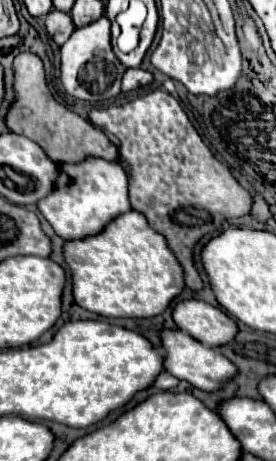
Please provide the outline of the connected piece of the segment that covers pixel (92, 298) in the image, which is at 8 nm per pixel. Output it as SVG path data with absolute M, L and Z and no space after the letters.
M126 212L110 220L102 232L96 236L86 236L80 240L66 240L62 248L64 262L72 272L72 296L74 302L94 314L106 318L150 318L166 310L170 300L178 296L184 288L182 268L176 262L174 254L166 246L164 236L152 230L140 212Z

